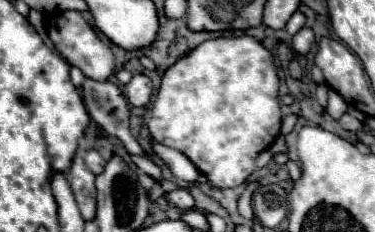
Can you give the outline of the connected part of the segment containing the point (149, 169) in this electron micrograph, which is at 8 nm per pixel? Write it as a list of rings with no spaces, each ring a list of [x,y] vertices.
[[[129,154],[129,158],[131,158],[131,162],[133,162],[141,172],[145,172],[145,174],[153,176],[153,180],[161,182],[161,168],[157,168],[153,162],[145,160],[143,156],[133,156],[133,154]]]

